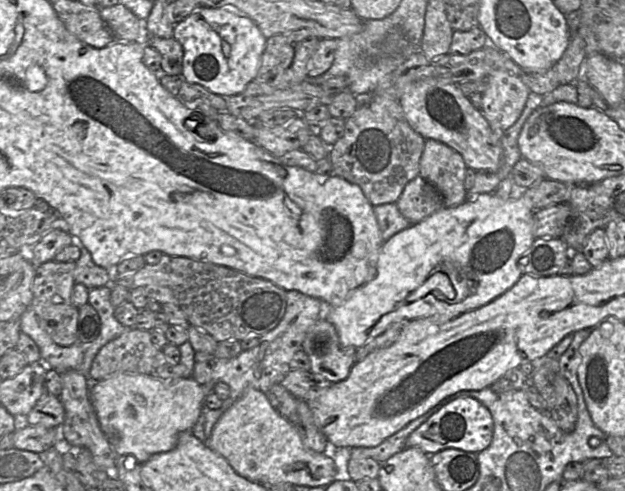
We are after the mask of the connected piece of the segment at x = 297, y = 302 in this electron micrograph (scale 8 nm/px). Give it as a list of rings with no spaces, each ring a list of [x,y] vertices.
[[[286,291],[286,309],[279,324],[260,337],[259,344],[246,351],[242,351],[232,359],[218,359],[213,361],[212,379],[202,385],[204,394],[213,392],[217,382],[226,383],[230,388],[230,396],[223,401],[219,409],[210,410],[203,407],[204,426],[203,432],[207,440],[212,429],[222,414],[238,400],[247,389],[253,388],[265,394],[270,388],[281,383],[285,375],[291,370],[289,363],[294,354],[302,349],[302,343],[312,326],[324,315],[324,304],[320,299],[305,295],[299,291]]]

